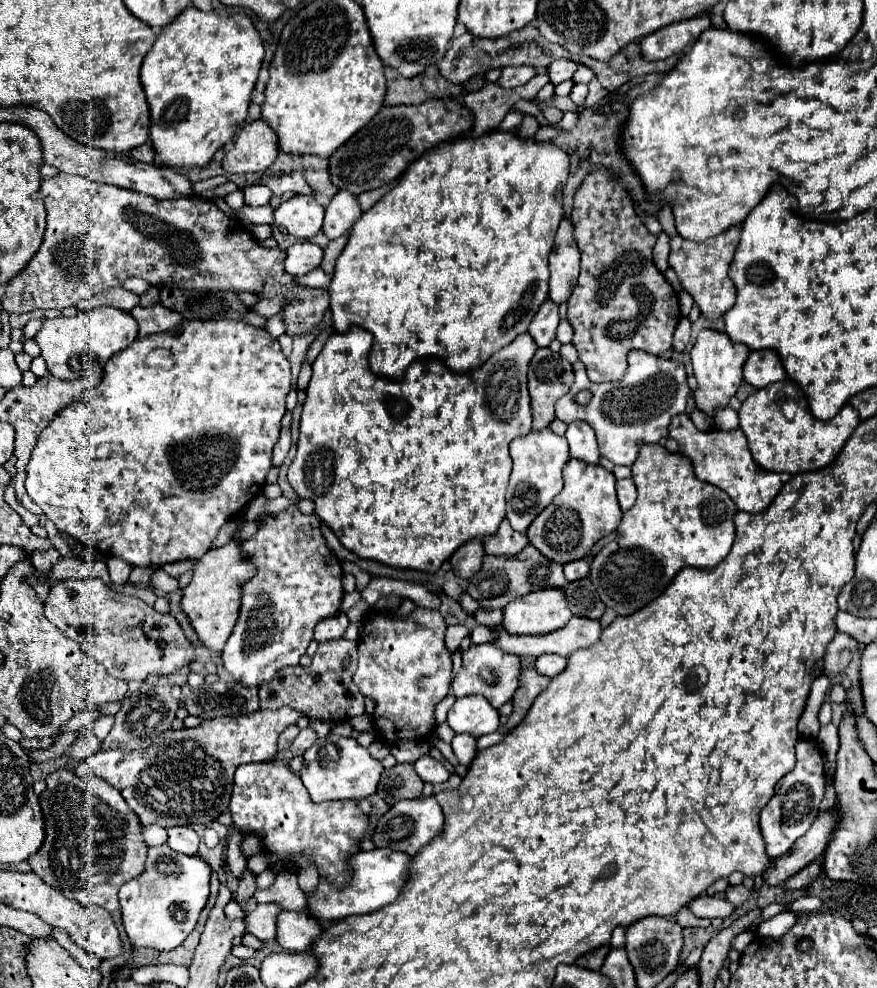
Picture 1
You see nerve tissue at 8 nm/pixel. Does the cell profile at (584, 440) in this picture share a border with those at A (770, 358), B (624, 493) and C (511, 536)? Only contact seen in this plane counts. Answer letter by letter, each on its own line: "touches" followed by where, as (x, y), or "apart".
A: apart
B: apart
C: apart

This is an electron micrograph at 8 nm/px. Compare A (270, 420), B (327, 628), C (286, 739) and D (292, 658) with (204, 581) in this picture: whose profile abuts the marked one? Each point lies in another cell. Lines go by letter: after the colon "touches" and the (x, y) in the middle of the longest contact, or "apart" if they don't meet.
A: touches (202, 555)
B: apart
C: apart
D: touches (242, 592)

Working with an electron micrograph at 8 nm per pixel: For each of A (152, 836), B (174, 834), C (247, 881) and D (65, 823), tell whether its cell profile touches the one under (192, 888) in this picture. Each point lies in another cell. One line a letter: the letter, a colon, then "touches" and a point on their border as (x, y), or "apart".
A: touches (157, 846)
B: touches (180, 852)
C: apart
D: touches (131, 878)

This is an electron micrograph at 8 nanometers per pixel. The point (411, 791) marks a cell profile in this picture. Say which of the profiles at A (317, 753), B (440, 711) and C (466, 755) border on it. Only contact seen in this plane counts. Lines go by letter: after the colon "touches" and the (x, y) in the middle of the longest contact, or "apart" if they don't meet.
A: touches (379, 780)
B: apart
C: apart

